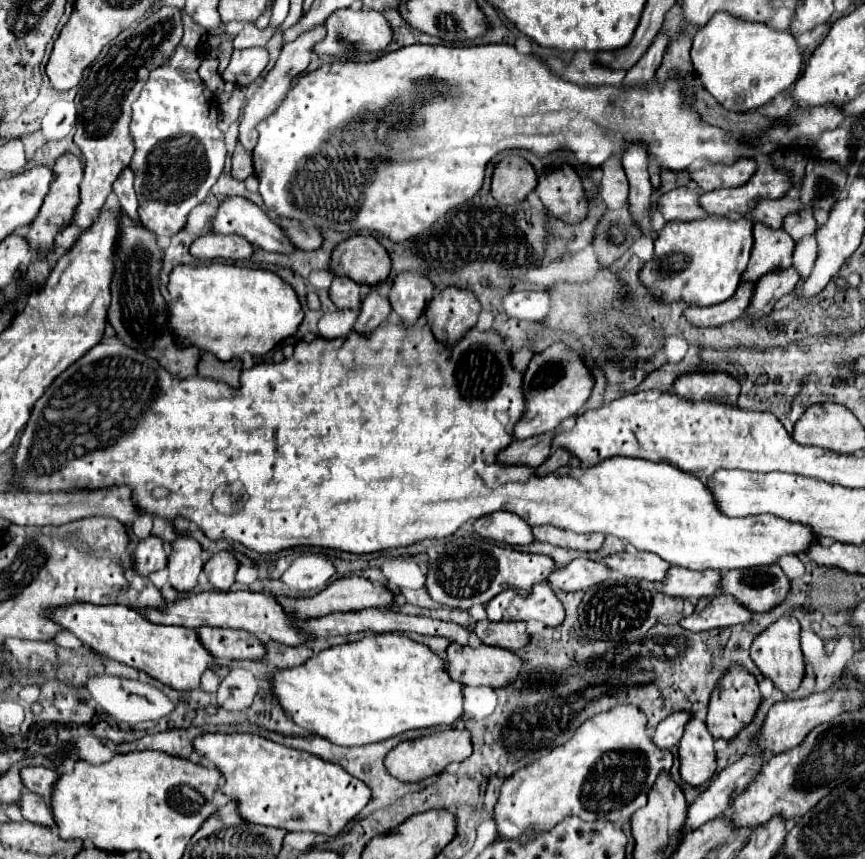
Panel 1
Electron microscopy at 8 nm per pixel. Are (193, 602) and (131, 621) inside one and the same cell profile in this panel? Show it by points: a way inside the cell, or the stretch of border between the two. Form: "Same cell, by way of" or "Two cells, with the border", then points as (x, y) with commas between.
Two cells, with the border (138, 609), (139, 614), (142, 614), (143, 618), (148, 619), (152, 623), (179, 625), (196, 630)

